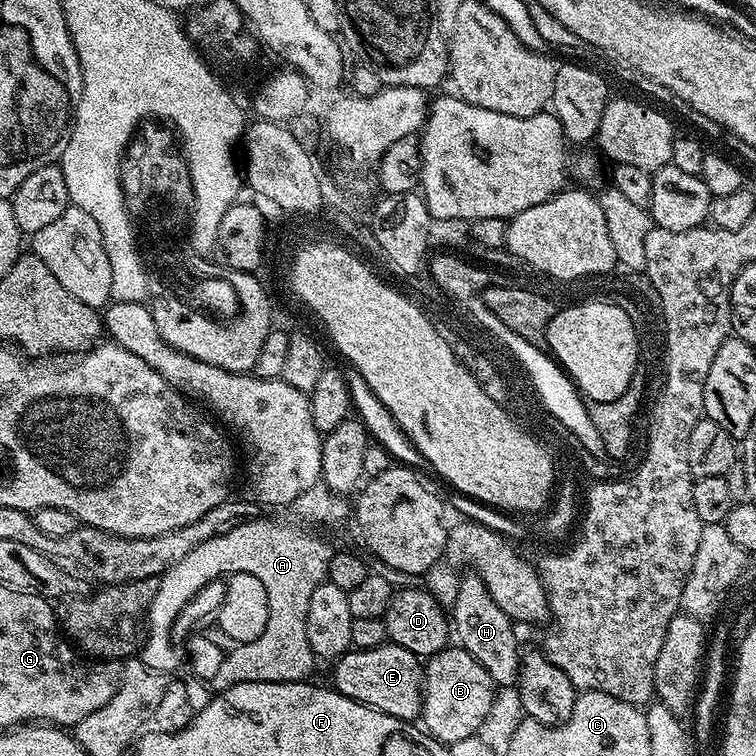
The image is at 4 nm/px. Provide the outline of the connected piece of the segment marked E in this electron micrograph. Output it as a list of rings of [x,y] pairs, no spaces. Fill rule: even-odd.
[[[386,643],[374,646],[374,650],[357,648],[349,650],[335,661],[331,687],[346,698],[357,700],[359,704],[370,706],[379,712],[390,714],[399,720],[421,719],[420,711],[424,705],[424,669],[421,657],[410,654],[402,646]]]

